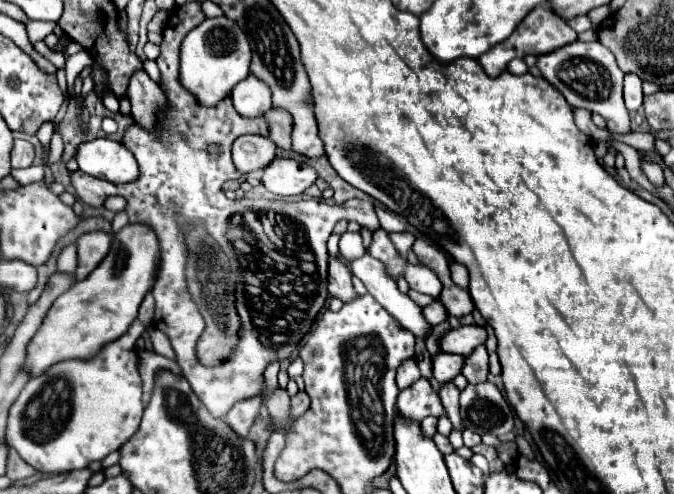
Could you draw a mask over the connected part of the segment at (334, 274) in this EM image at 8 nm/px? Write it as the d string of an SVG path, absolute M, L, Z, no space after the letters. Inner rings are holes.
M328 258L328 292L342 302L356 298L354 286L352 286L352 274L350 268L340 262L338 258Z

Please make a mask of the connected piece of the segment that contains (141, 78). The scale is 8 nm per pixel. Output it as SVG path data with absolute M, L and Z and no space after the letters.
M136 72L130 78L128 98L132 104L132 116L142 128L154 128L154 112L166 112L166 96L146 72Z

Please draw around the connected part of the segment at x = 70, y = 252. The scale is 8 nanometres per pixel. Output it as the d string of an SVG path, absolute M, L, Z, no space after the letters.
M68 244L62 248L60 256L58 256L58 272L68 274L74 280L74 272L76 272L76 244Z

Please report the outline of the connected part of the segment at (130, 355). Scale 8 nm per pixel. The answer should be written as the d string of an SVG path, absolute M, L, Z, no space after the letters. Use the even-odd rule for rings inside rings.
M134 320L130 328L120 336L120 340L114 340L98 352L98 356L90 360L62 360L58 364L52 364L46 372L34 376L16 402L10 408L8 414L8 428L6 428L6 440L8 446L14 448L30 466L34 466L38 472L58 474L58 472L72 472L88 468L94 460L104 460L110 452L116 452L130 440L140 426L142 420L142 380L138 374L138 356L134 350L136 338L142 336L144 324L140 320Z

